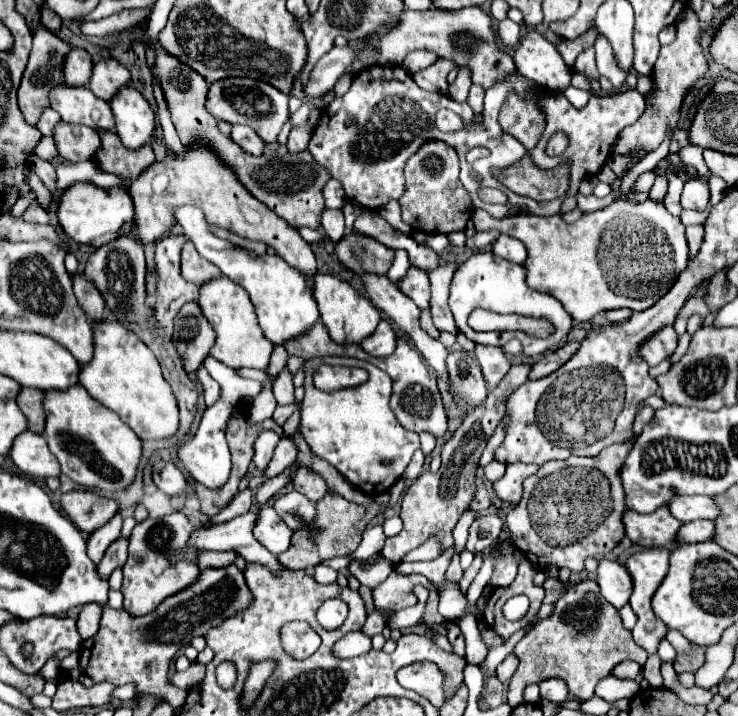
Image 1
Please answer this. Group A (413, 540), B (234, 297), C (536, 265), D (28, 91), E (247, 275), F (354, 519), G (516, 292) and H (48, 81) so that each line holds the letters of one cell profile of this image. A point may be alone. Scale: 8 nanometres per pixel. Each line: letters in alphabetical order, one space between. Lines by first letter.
A
B
C
D H
E
F
G

